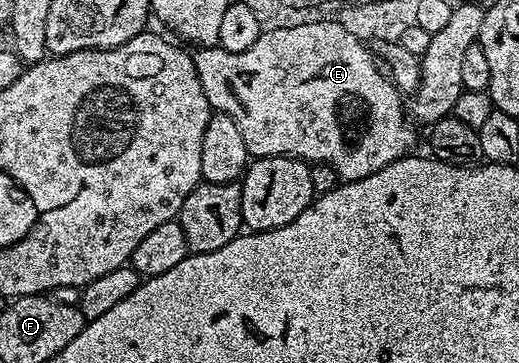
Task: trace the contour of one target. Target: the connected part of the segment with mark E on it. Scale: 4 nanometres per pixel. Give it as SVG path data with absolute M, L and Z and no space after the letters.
M324 17L315 24L294 26L293 29L264 31L257 37L257 41L253 41L253 45L249 45L249 49L245 49L245 53L229 53L218 45L213 47L200 46L196 51L199 52L194 52L193 58L197 69L197 77L201 81L201 89L205 89L205 97L209 101L212 112L233 117L237 130L245 140L245 149L248 156L255 159L264 159L270 155L288 155L294 159L301 159L308 165L324 163L338 173L340 180L350 181L361 177L369 177L373 173L377 173L377 169L385 169L385 165L402 159L414 148L411 146L415 143L414 129L416 130L416 128L405 110L404 96L399 88L391 82L390 78L384 74L380 64L378 62L375 62L376 64L371 63L371 59L373 60L372 48L364 40L343 29L334 18Z

